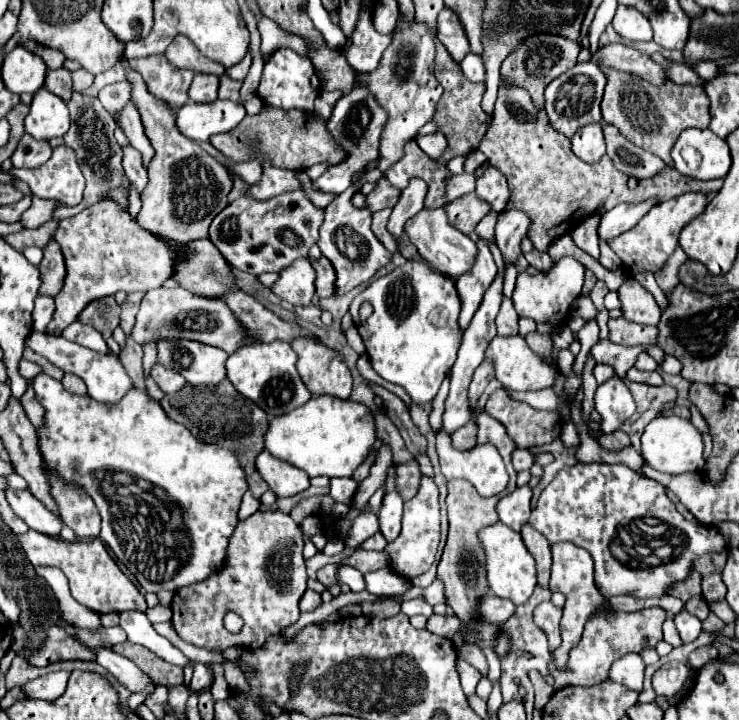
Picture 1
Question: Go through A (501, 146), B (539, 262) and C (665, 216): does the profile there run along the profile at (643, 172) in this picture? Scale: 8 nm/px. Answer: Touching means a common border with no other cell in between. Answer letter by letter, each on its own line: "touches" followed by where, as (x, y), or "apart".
A: touches (615, 165)
B: apart
C: apart

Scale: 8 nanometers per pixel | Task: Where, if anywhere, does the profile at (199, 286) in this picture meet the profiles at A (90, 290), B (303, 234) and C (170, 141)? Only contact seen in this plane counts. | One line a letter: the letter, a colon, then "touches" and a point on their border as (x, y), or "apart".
A: touches (181, 259)
B: touches (218, 250)
C: touches (196, 240)

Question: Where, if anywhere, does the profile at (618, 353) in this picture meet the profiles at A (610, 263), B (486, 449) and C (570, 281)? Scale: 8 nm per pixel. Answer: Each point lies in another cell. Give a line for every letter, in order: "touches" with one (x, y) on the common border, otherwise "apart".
A: apart
B: apart
C: apart

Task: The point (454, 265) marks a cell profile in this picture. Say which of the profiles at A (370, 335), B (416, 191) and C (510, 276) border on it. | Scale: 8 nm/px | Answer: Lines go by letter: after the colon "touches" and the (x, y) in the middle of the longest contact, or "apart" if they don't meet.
A: touches (447, 276)
B: touches (411, 217)
C: apart

